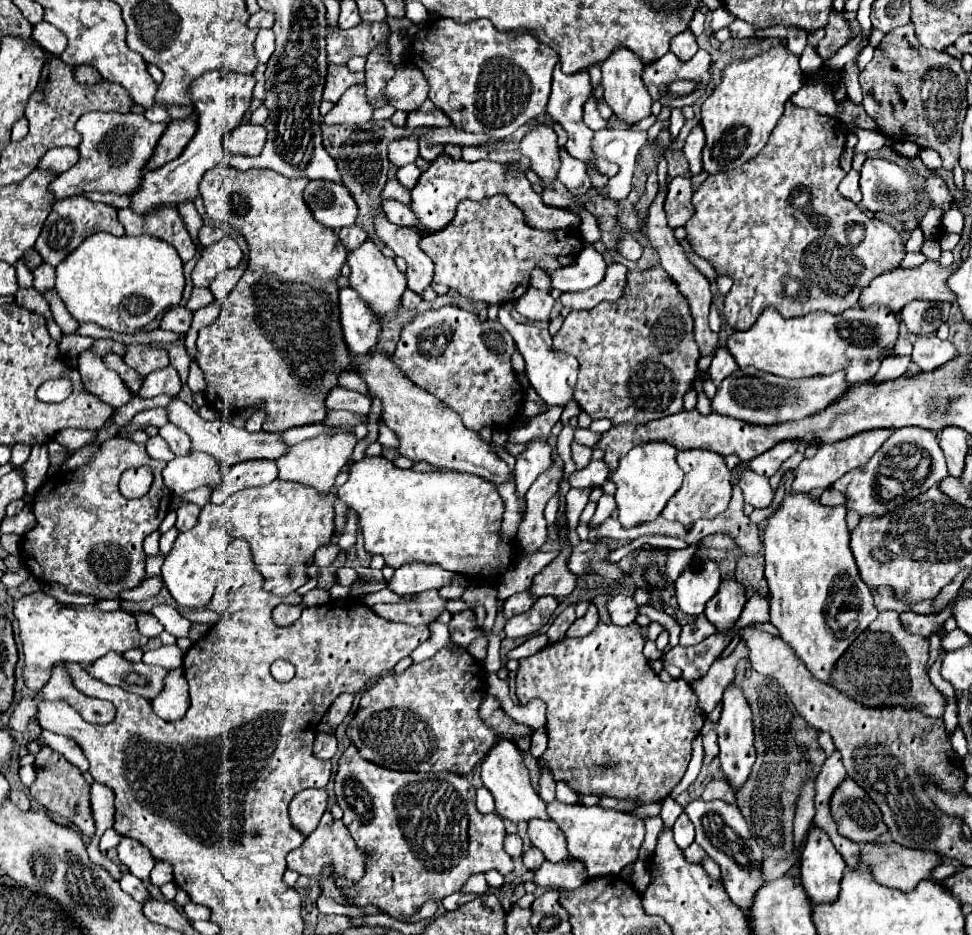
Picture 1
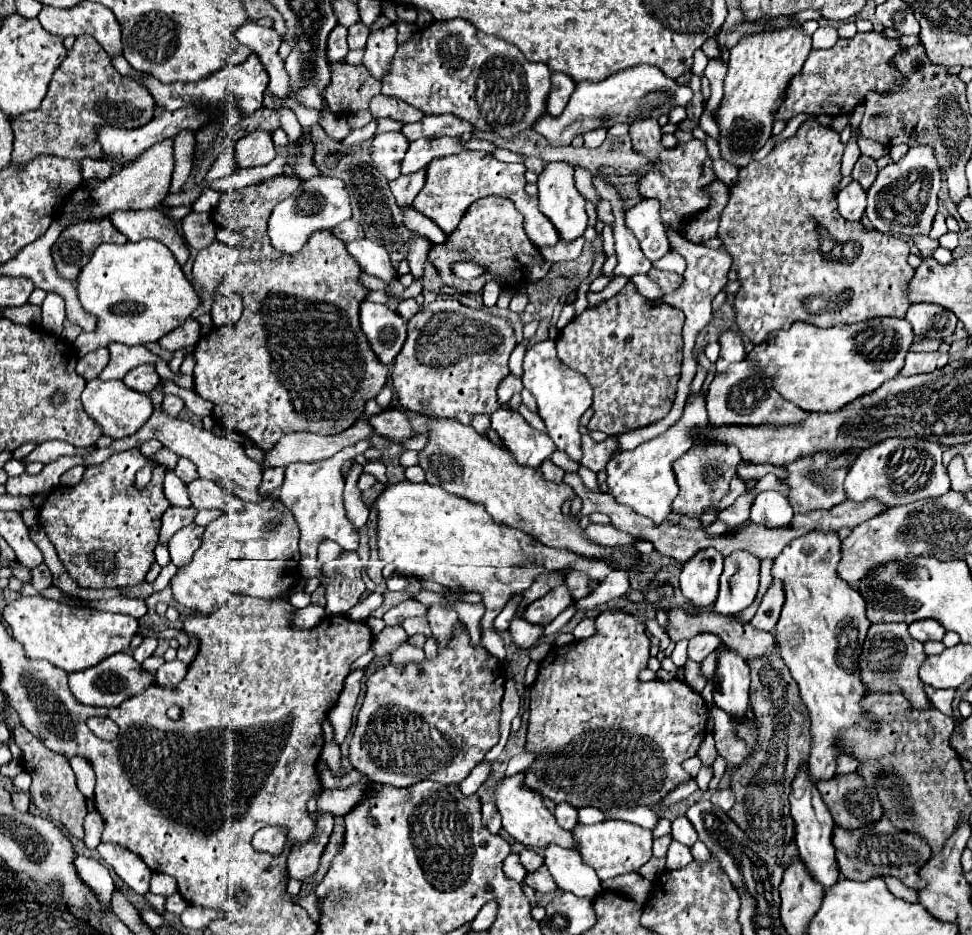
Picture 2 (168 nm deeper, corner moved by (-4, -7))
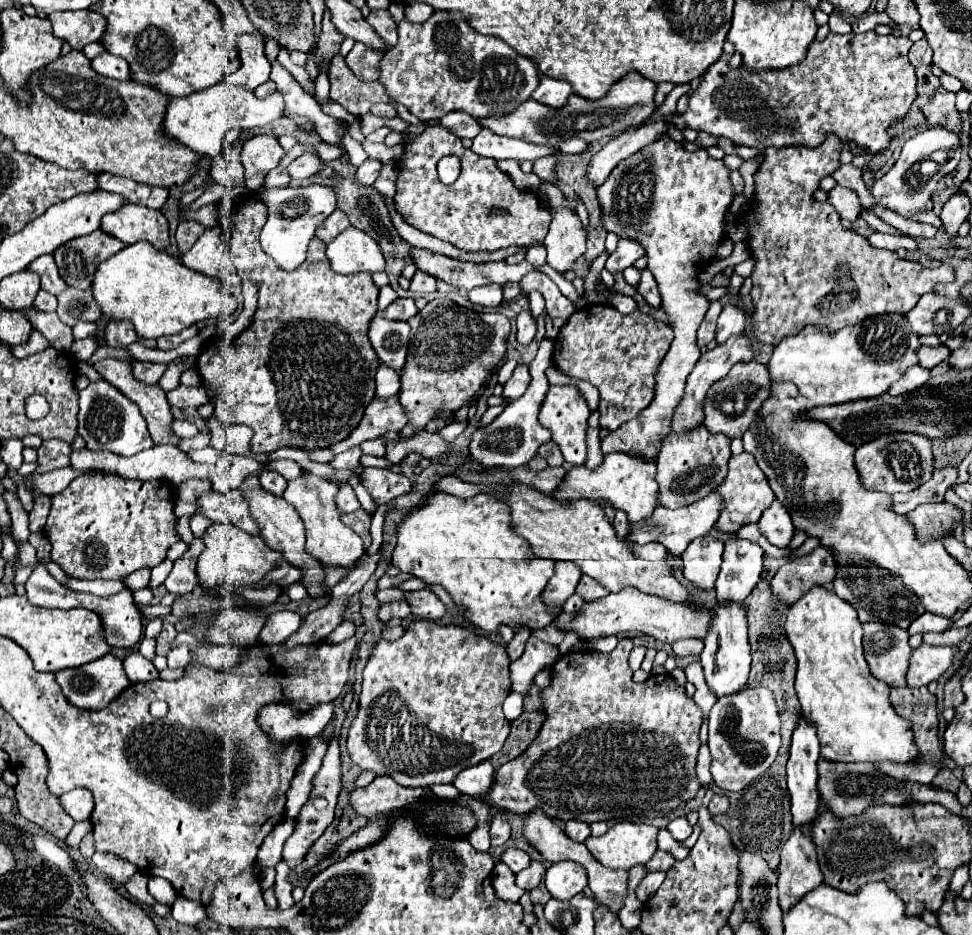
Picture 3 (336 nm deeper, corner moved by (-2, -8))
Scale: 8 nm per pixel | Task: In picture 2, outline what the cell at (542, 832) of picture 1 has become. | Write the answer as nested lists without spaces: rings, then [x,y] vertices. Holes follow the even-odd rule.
[[[547,845],[543,857],[561,891],[569,891],[577,897],[591,897],[591,899],[603,891],[597,873],[583,863],[581,855],[575,849]]]

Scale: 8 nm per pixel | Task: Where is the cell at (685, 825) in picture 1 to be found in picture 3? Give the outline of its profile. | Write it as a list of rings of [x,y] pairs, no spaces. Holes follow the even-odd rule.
[[[681,816],[681,818],[675,818],[673,822],[669,822],[667,830],[671,832],[671,836],[673,836],[677,842],[683,842],[683,840],[687,840],[687,838],[691,836],[691,832],[693,832],[693,828],[689,826],[689,822],[687,822],[687,818],[685,818],[685,816]]]

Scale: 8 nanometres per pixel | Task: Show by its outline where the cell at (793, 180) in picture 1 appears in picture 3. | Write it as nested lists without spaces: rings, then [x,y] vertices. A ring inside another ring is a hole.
[[[827,136],[827,140],[817,148],[791,146],[791,148],[767,148],[765,160],[755,172],[757,194],[753,204],[737,220],[747,228],[747,244],[755,258],[755,270],[751,274],[753,290],[751,298],[755,304],[753,312],[753,334],[763,344],[781,342],[787,336],[799,334],[807,324],[827,326],[831,330],[841,330],[849,324],[857,324],[869,316],[899,312],[907,314],[917,300],[931,292],[937,282],[953,282],[953,268],[941,264],[939,268],[915,268],[915,262],[901,260],[897,252],[873,248],[863,236],[841,226],[839,214],[827,202],[815,202],[811,194],[819,188],[823,176],[829,176],[839,168],[841,140],[837,136]]]

